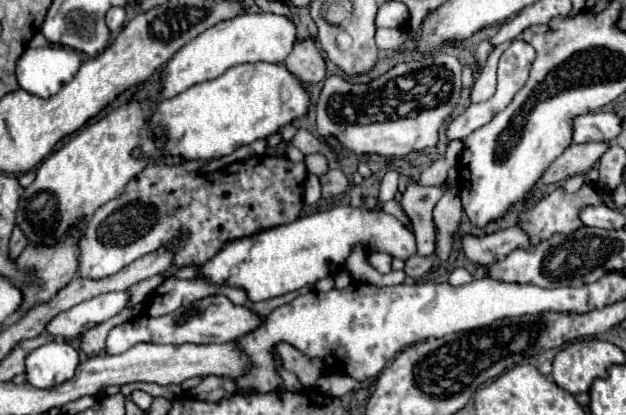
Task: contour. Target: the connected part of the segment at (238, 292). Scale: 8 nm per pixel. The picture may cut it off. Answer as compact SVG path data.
M167 279L161 287L157 287L147 297L145 305L151 317L159 317L187 303L193 303L197 299L205 299L207 295L227 295L227 299L231 299L231 303L235 305L241 305L241 307L249 305L247 293L243 289L235 289L227 285L213 285L213 283L207 283L205 279L189 279L189 281Z

